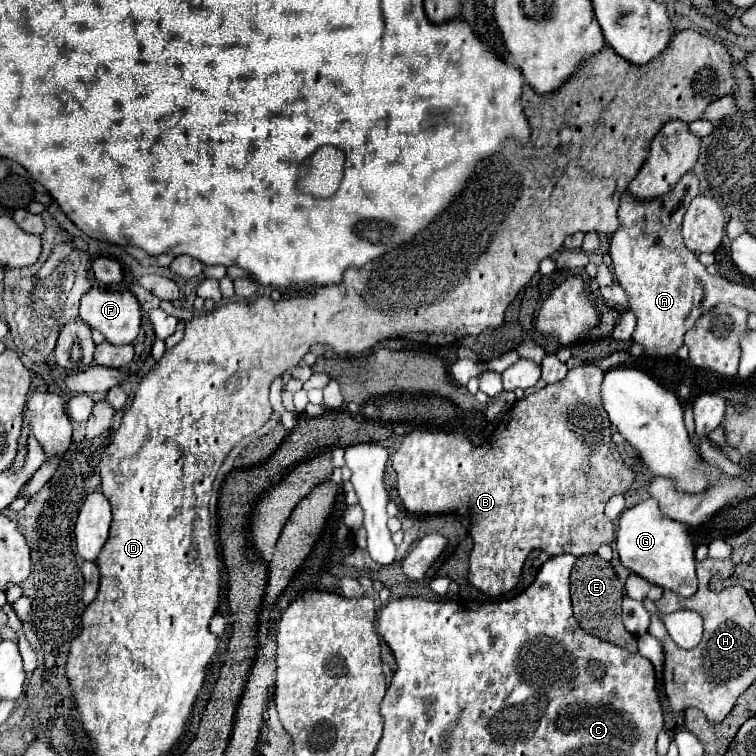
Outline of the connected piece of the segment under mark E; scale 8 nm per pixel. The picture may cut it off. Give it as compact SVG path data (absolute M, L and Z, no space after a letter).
M588 554L582 558L580 566L574 566L570 576L570 592L572 592L572 606L574 618L578 620L580 628L592 636L598 636L604 642L616 644L630 652L636 652L636 636L630 634L622 624L622 598L624 588L612 568L610 562L602 560L598 554Z

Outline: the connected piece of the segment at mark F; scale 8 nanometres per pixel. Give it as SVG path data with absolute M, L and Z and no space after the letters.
M90 288L80 300L80 318L88 322L90 328L100 330L110 344L132 344L138 336L142 324L142 312L136 296L130 290L110 290L110 288Z

